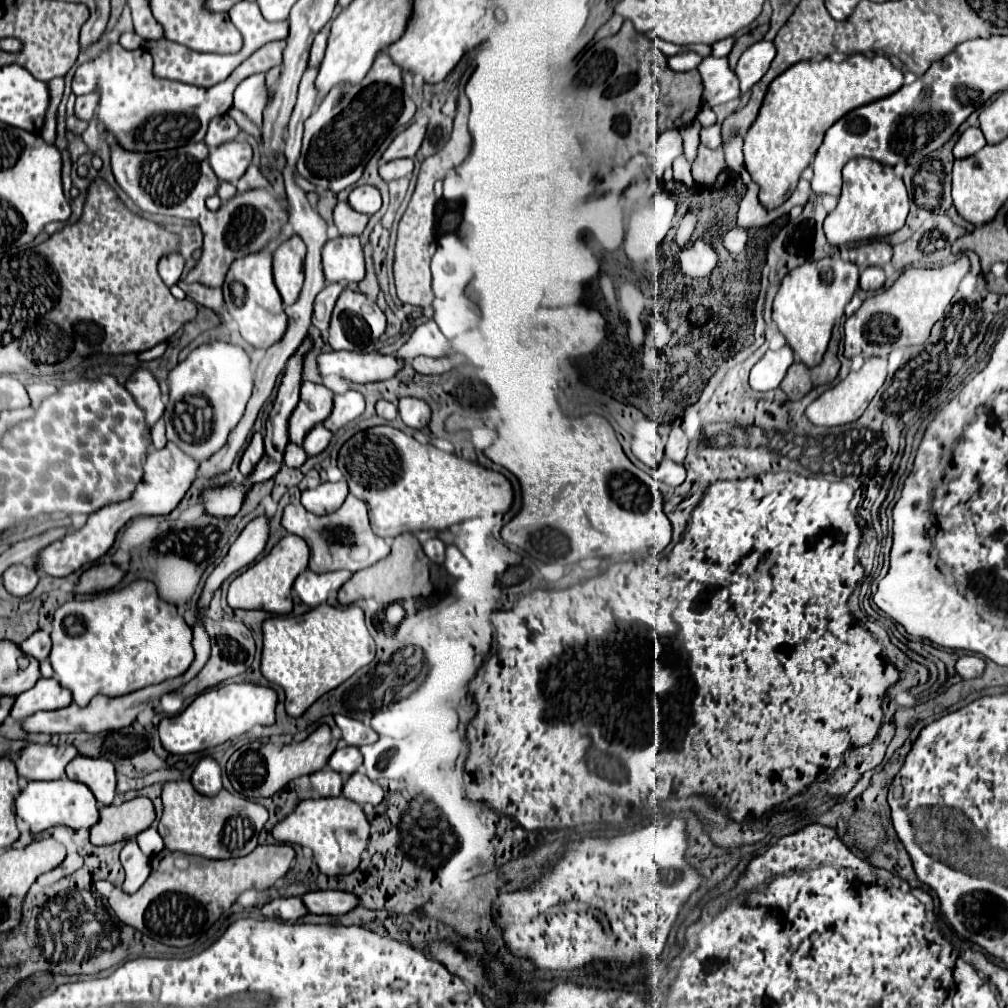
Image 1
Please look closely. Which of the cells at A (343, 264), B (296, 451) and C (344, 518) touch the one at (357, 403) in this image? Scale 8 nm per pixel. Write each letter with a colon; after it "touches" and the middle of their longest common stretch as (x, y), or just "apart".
A: apart
B: apart
C: apart

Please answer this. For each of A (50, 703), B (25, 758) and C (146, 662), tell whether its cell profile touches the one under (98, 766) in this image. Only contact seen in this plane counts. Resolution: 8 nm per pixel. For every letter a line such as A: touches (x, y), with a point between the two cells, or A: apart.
A: apart
B: touches (68, 763)
C: apart

